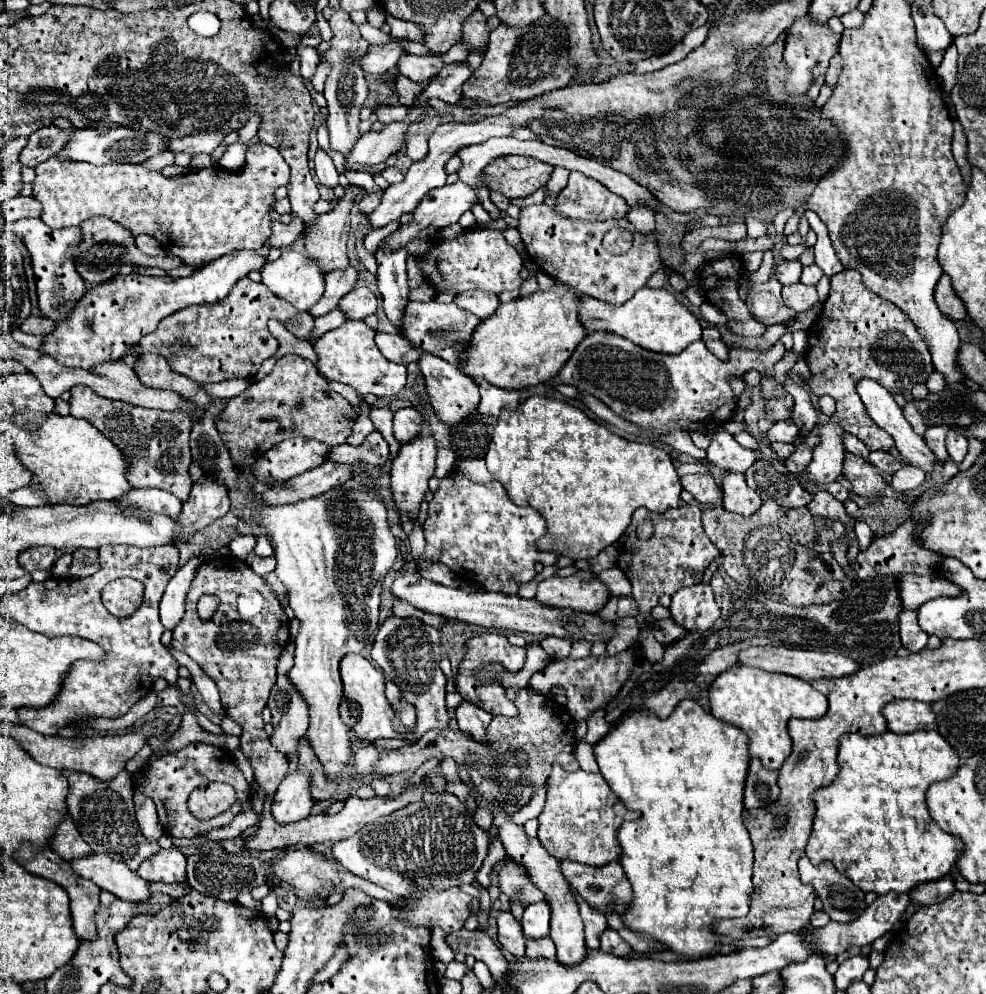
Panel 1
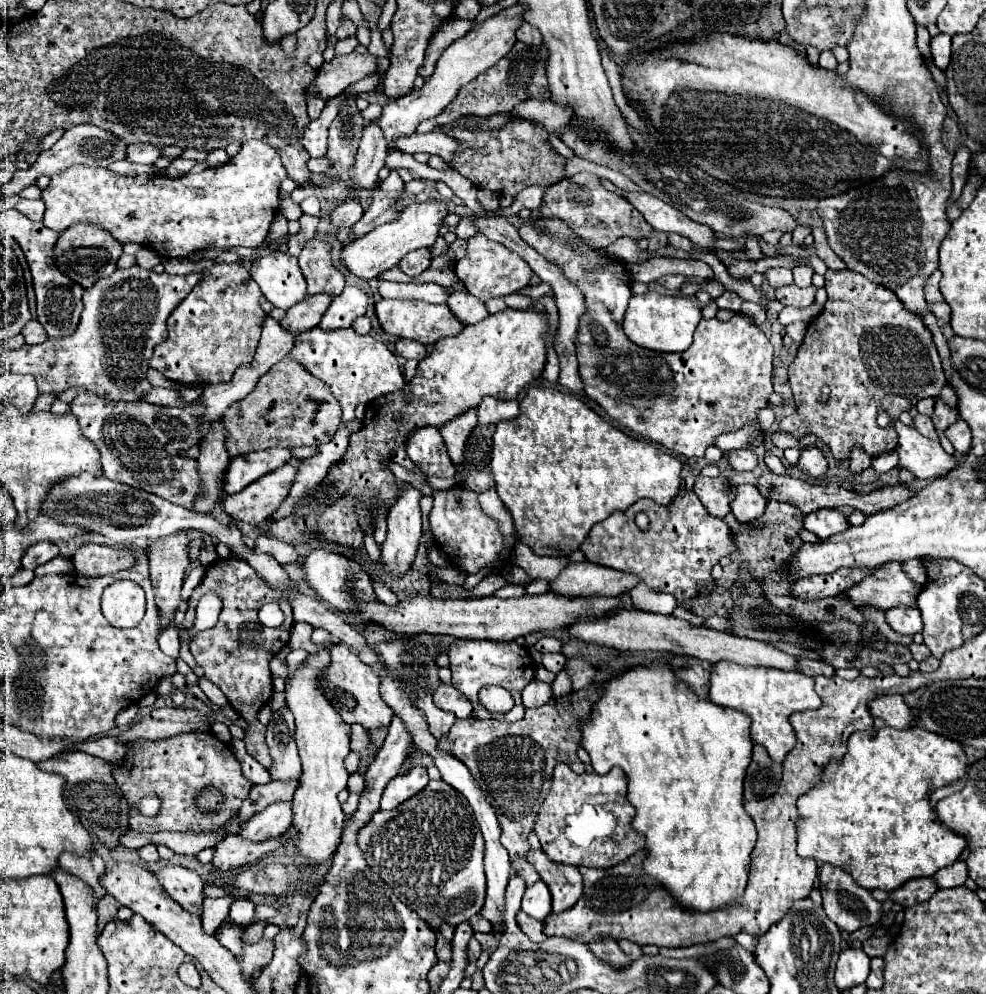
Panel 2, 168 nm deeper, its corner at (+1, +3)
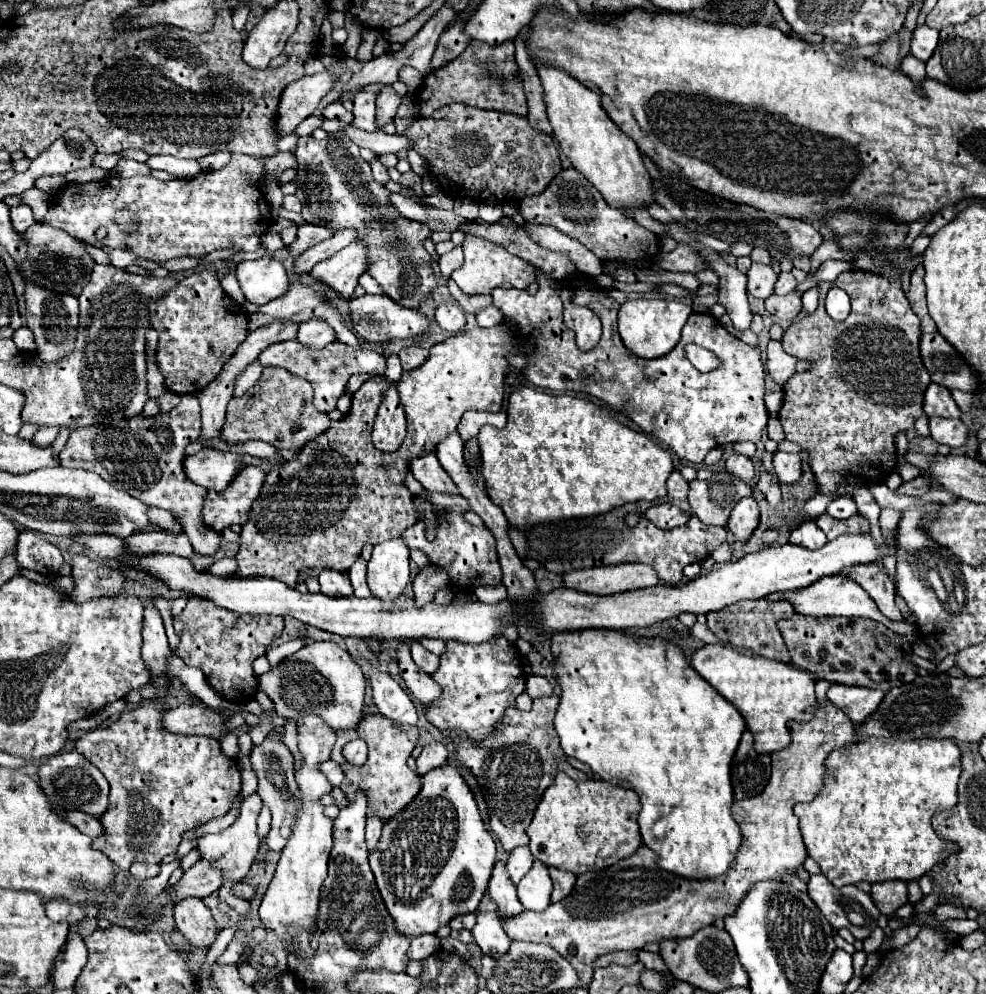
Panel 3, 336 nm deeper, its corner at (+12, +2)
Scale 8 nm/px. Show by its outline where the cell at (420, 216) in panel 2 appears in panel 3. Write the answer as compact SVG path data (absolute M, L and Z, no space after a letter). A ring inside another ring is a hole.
M350 243L330 259L314 265L310 275L328 285L334 293L338 293L342 299L350 299L354 293L354 287L358 285L358 277L366 271L368 263L368 247L364 243Z

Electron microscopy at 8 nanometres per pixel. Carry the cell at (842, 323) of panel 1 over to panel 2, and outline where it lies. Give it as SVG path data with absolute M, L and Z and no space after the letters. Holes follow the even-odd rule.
M827 270L825 274L827 304L819 316L815 316L809 326L803 344L797 350L793 364L789 366L789 384L793 390L797 412L785 416L779 424L779 432L787 432L797 440L815 434L819 436L833 452L837 460L849 458L851 446L859 444L869 456L879 456L881 452L891 452L897 446L897 434L893 428L879 428L875 418L881 410L889 410L893 416L899 416L903 410L913 408L921 398L935 398L947 378L943 374L941 358L933 344L933 336L919 316L909 312L899 298L889 292L885 286L869 282L865 276L841 270ZM829 386L829 402L823 404L821 390Z

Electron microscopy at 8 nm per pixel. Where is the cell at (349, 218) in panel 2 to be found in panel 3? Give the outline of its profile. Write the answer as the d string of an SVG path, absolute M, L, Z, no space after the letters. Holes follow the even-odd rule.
M304 223L298 227L298 233L296 233L296 241L292 245L288 245L288 251L292 257L298 257L302 255L306 249L318 245L320 241L324 239L330 239L332 231L324 225L310 225L310 223Z

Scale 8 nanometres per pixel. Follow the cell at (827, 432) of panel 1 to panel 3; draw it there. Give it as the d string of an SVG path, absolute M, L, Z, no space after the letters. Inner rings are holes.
M776 453L774 455L774 471L782 483L796 483L802 475L800 455L798 453Z

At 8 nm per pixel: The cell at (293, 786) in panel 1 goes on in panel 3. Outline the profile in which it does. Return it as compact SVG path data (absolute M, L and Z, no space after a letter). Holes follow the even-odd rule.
M252 793L252 795L248 795L248 797L242 801L240 817L236 819L236 823L234 823L232 827L224 829L224 831L218 833L218 835L202 835L202 839L196 841L196 849L200 851L200 859L212 863L218 871L222 871L222 887L218 889L220 899L226 901L226 903L228 903L236 913L240 913L240 915L250 913L250 903L248 903L248 901L242 901L240 897L236 897L236 895L232 893L232 887L246 877L246 873L250 871L250 865L252 865L252 861L254 861L254 857L256 857L258 843L260 843L260 839L258 839L258 835L256 835L256 819L258 819L260 809L262 809L262 799L260 799L260 795L258 795L258 793Z

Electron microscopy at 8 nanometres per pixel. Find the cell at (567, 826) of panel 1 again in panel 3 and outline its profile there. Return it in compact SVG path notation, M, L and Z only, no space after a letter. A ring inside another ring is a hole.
M558 773L554 783L544 791L534 819L528 827L530 851L534 859L548 867L572 871L576 875L606 869L620 859L630 857L640 845L638 829L638 795L608 781L574 781Z

